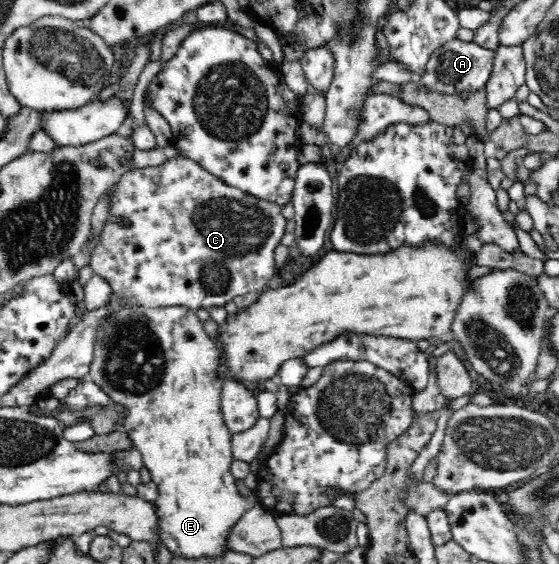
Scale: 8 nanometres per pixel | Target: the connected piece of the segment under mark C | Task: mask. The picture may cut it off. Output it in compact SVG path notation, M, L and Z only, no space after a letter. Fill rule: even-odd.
M186 157L166 160L160 167L138 168L133 173L126 175L124 181L118 184L117 187L112 213L102 227L101 244L97 246L95 252L91 255L91 262L89 263L95 269L95 272L107 279L113 290L115 288L124 288L128 292L133 292L133 295L137 295L137 299L140 299L141 303L145 303L145 305L150 307L182 305L193 308L194 311L224 307L229 302L232 302L234 298L250 292L259 295L266 292L268 281L272 279L275 272L274 249L281 244L281 237L285 233L284 228L287 221L280 213L278 206L248 195L245 191L236 187L231 187L222 180L222 177L214 175L209 168L202 167L201 163ZM116 215L125 215L129 219L130 225L127 228L120 226L114 220Z

